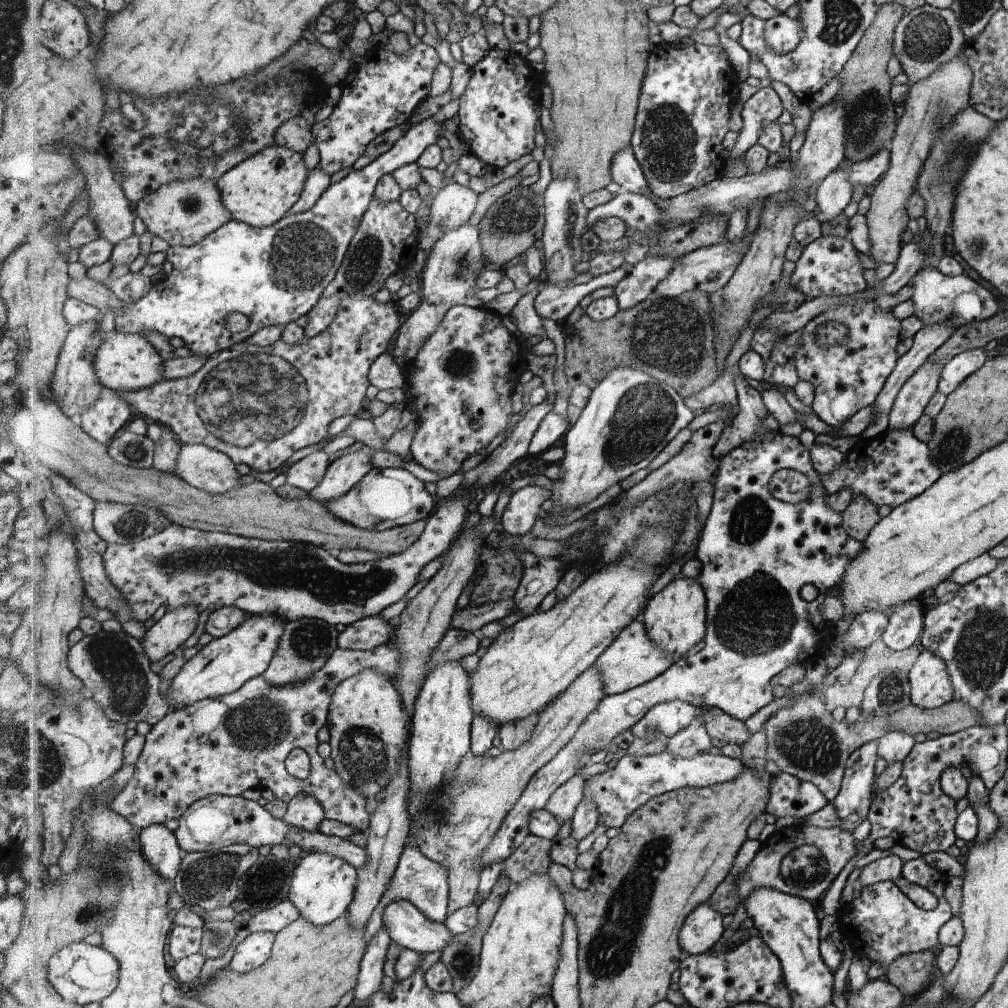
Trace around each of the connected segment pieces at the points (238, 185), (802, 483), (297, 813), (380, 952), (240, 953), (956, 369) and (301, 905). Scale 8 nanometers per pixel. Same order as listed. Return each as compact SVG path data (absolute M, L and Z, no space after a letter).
M274 144L230 169L217 180L217 186L223 205L233 220L253 227L271 227L288 216L300 200L310 172L301 153Z
M782 469L771 476L770 492L787 503L799 503L810 498L811 480L796 469Z
M300 795L290 801L283 820L296 830L315 833L320 831L319 826L326 820L326 813L313 796Z
M381 924L380 932L372 939L364 960L361 962L358 986L354 989L353 1002L357 1005L367 1003L382 990L383 966L387 960L387 950L391 944L391 934L385 924Z
M270 931L252 933L237 945L229 968L241 975L257 971L270 960L275 938Z
M970 349L958 353L940 371L936 391L949 395L967 376L978 370L987 360L984 349Z
M312 851L303 858L294 870L289 899L297 906L300 914L315 925L333 923L348 912L356 898L360 872L348 861L331 853Z

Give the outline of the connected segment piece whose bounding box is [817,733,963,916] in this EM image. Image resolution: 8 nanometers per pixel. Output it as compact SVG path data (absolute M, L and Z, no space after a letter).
M959 734L940 735L935 740L925 740L915 744L911 752L900 762L902 765L900 777L886 790L878 792L872 798L872 807L868 820L871 822L871 835L867 840L857 841L857 858L853 858L843 872L837 876L833 886L829 888L823 899L817 904L821 915L834 916L840 908L839 898L848 875L854 869L856 862L870 854L874 841L878 838L889 837L894 843L919 855L931 855L937 852L946 852L955 842L956 812L955 801L947 796L940 788L939 777L948 767L960 768L960 759L963 753L960 750Z

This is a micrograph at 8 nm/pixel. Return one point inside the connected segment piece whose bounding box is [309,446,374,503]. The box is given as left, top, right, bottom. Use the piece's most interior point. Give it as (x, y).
(344, 473)

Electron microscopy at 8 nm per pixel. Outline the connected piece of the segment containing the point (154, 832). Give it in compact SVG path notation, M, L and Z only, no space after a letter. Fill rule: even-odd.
M158 823L143 829L138 838L147 863L165 881L174 882L184 858L175 831Z

